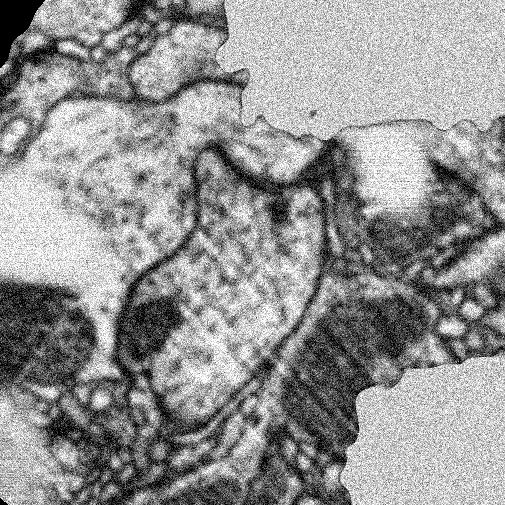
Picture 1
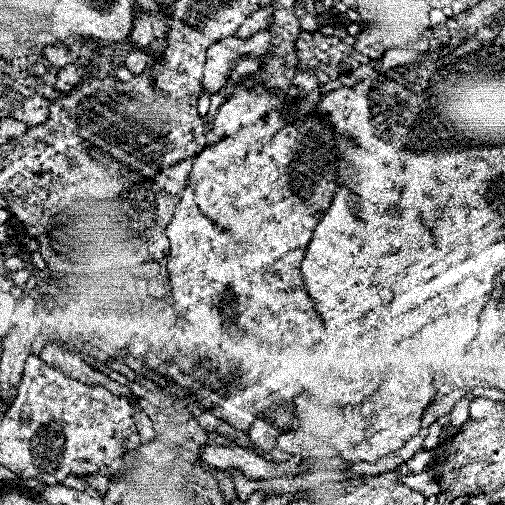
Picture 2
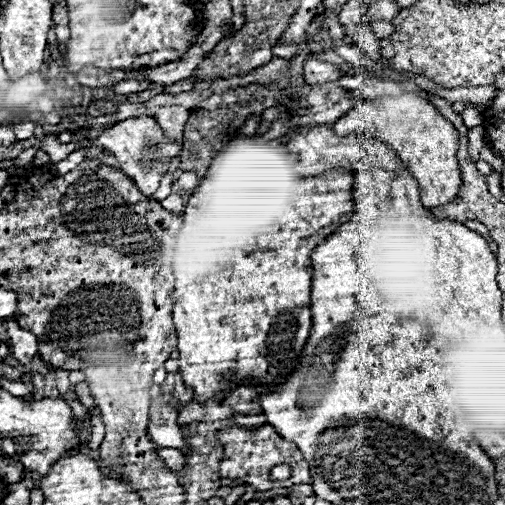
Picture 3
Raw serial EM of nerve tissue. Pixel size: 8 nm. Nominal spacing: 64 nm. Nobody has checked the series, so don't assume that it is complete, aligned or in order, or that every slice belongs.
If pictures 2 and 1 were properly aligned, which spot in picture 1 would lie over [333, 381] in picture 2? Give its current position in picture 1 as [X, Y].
[224, 107]

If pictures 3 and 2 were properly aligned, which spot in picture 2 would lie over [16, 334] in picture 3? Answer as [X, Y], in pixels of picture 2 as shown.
[52, 90]

